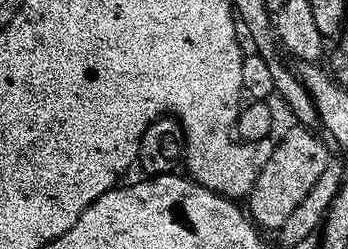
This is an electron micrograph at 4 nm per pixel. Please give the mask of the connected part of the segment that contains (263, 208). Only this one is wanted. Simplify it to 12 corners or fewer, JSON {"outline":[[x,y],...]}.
{"outline":[[303,126],[272,150],[246,208],[279,233],[325,173],[328,148]]}

